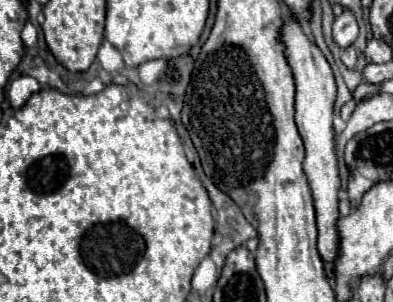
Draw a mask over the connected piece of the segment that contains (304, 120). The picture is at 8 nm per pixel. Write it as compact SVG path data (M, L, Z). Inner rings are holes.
M291 17L283 25L283 43L287 47L287 61L293 69L295 85L297 85L297 97L295 97L295 123L299 129L299 135L305 143L305 161L303 171L309 179L309 187L313 193L315 203L315 219L317 219L317 249L325 263L325 271L329 281L333 281L333 269L335 259L339 257L339 231L337 231L337 195L341 187L339 179L339 165L335 157L335 141L333 141L333 103L335 103L335 79L331 65L323 57L323 53L317 49L317 45L303 33L303 27L299 21Z

